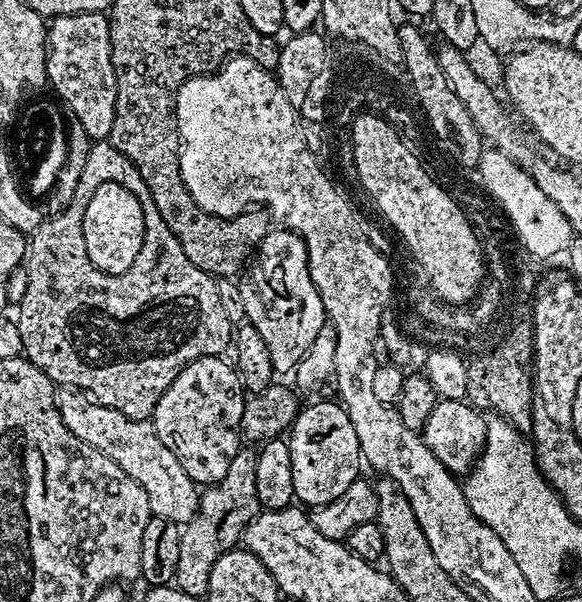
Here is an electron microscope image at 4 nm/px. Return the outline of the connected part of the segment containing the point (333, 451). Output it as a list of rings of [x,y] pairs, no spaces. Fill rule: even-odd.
[[[334,400],[307,403],[300,408],[286,438],[291,456],[295,496],[304,506],[318,507],[333,503],[360,476],[361,454],[357,433],[342,405]]]

